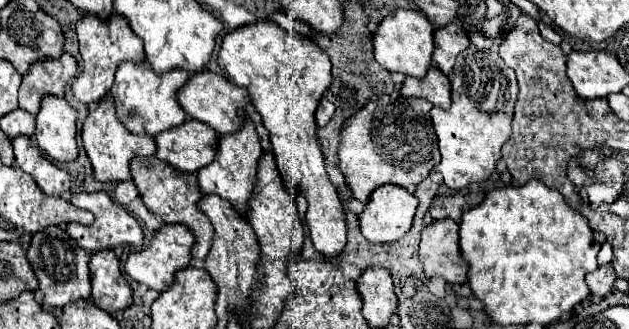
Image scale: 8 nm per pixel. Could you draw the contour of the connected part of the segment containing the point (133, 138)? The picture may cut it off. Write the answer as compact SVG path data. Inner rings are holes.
M105 97L103 101L97 103L95 109L89 111L89 115L83 121L83 147L93 163L93 173L95 179L99 181L129 181L131 171L129 171L129 161L133 157L151 157L155 155L155 141L151 137L143 137L137 133L131 133L115 115L115 103L111 97Z

